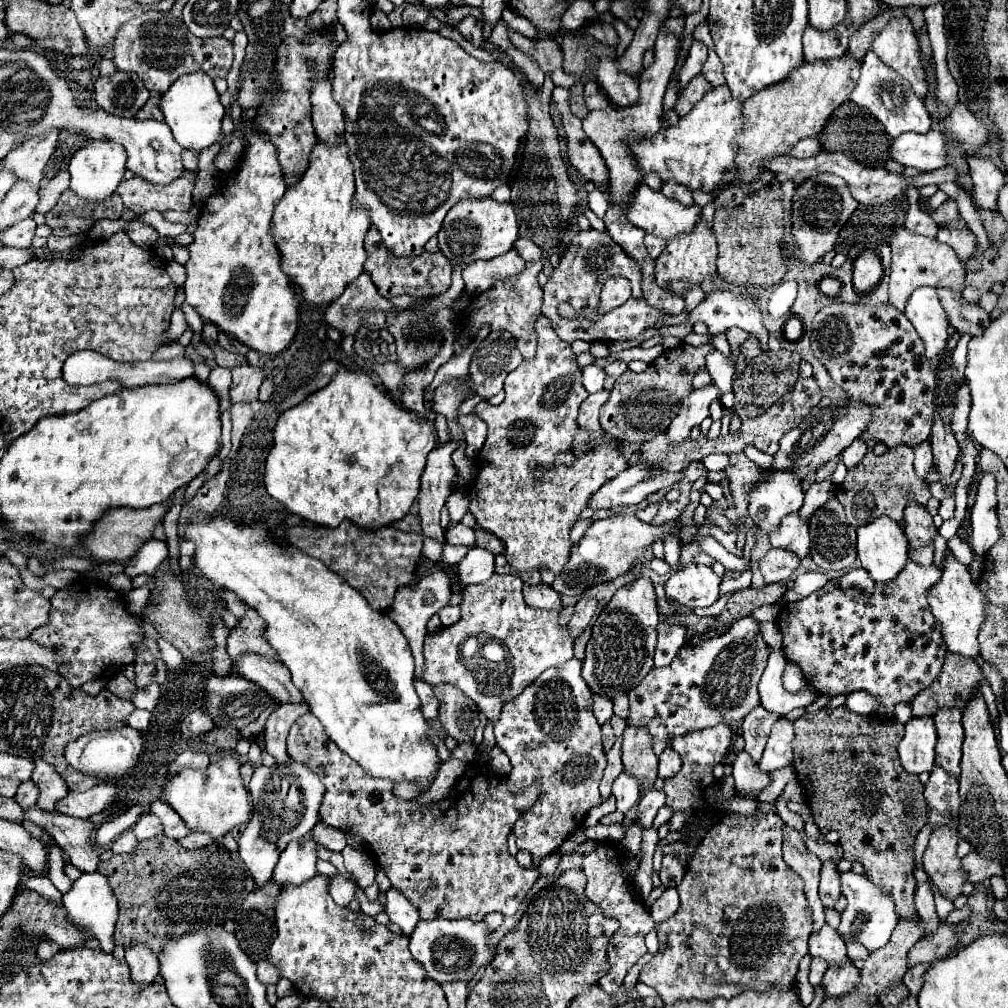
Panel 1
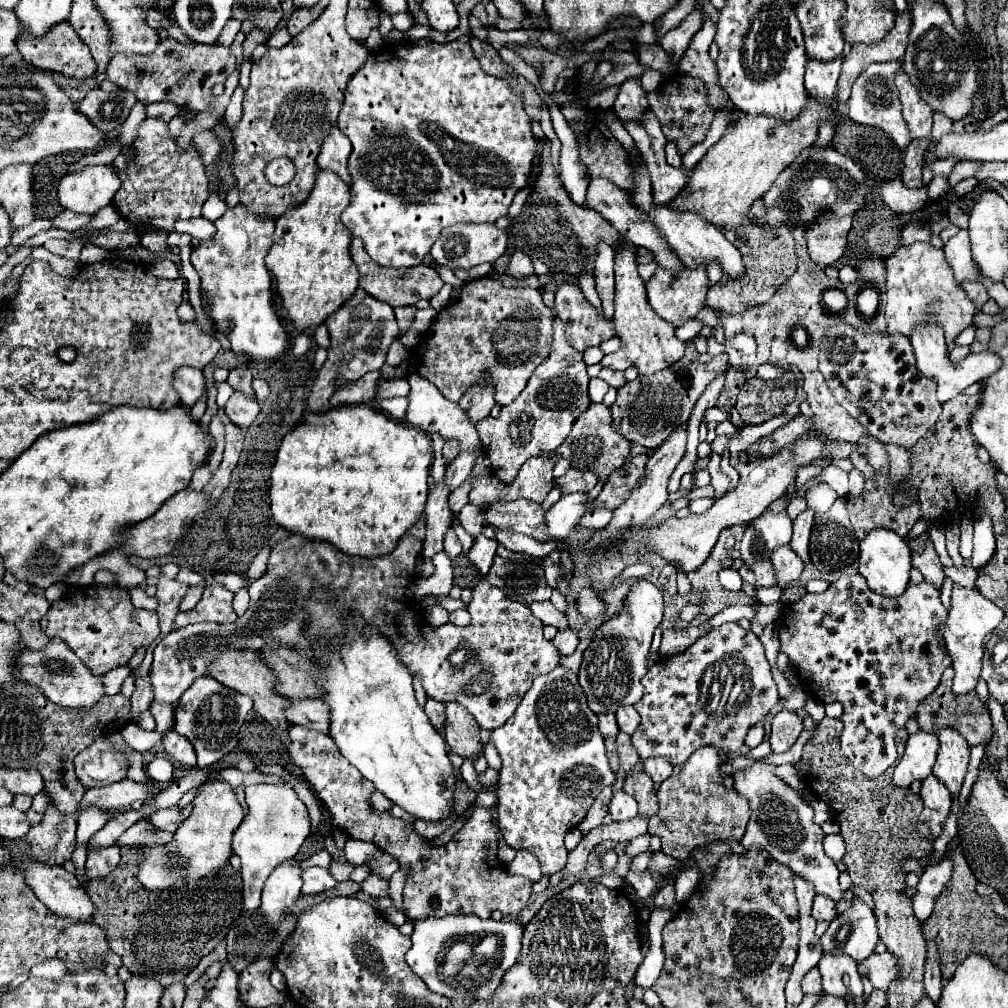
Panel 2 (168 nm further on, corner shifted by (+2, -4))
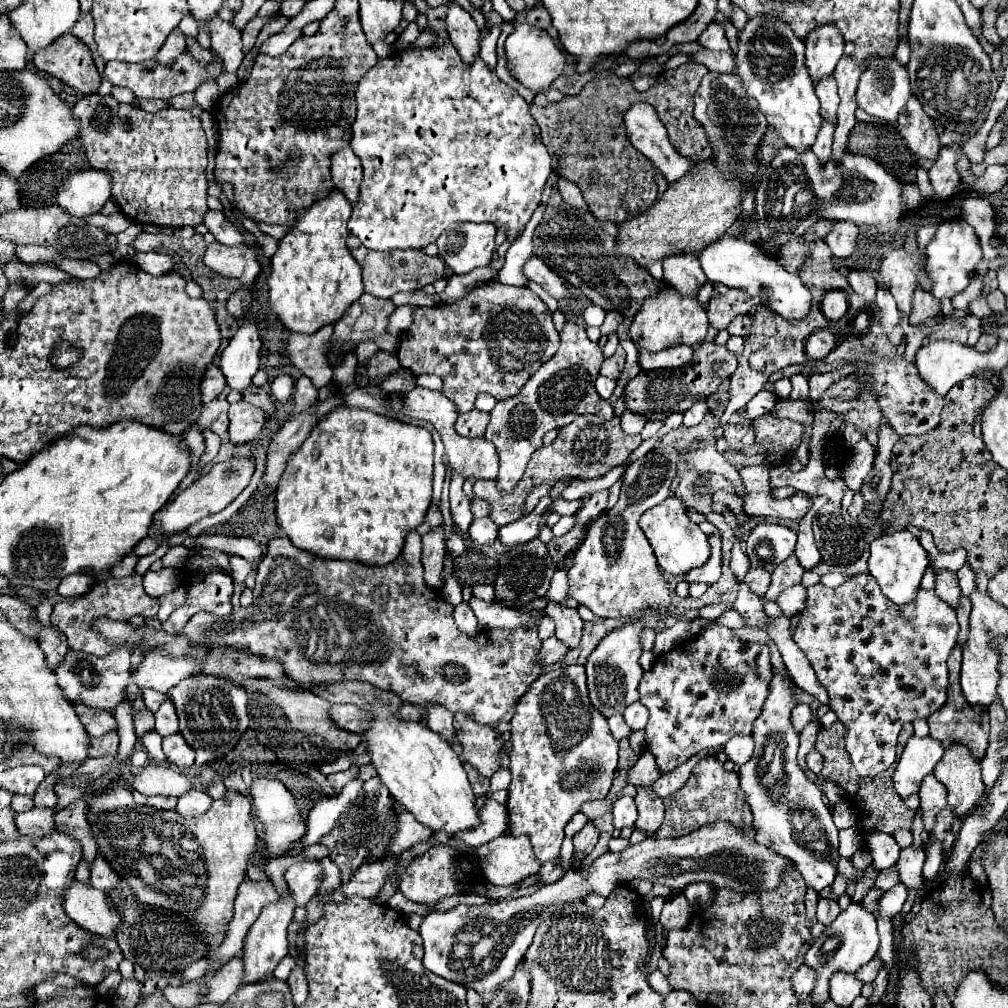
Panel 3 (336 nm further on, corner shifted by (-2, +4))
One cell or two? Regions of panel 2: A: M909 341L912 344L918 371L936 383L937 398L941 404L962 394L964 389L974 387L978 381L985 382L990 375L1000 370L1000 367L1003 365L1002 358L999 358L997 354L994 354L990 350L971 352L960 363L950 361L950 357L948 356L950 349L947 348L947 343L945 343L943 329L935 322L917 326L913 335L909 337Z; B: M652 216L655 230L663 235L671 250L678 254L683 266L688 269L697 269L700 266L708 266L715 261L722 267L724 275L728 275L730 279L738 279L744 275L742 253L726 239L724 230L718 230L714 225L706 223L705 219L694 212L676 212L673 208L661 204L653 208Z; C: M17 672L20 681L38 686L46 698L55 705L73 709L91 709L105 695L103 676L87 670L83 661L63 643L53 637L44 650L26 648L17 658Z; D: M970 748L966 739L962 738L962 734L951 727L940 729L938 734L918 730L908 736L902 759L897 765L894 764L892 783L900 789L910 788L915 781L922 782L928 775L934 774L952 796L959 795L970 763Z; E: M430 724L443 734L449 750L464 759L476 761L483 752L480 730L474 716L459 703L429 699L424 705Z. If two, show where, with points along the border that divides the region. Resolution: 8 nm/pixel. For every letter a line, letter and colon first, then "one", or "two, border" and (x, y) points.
A: one
B: one
C: one
D: two, border (937, 734), (938, 750), (932, 767), (933, 773)
E: two, border (445, 703), (445, 720), (442, 732)

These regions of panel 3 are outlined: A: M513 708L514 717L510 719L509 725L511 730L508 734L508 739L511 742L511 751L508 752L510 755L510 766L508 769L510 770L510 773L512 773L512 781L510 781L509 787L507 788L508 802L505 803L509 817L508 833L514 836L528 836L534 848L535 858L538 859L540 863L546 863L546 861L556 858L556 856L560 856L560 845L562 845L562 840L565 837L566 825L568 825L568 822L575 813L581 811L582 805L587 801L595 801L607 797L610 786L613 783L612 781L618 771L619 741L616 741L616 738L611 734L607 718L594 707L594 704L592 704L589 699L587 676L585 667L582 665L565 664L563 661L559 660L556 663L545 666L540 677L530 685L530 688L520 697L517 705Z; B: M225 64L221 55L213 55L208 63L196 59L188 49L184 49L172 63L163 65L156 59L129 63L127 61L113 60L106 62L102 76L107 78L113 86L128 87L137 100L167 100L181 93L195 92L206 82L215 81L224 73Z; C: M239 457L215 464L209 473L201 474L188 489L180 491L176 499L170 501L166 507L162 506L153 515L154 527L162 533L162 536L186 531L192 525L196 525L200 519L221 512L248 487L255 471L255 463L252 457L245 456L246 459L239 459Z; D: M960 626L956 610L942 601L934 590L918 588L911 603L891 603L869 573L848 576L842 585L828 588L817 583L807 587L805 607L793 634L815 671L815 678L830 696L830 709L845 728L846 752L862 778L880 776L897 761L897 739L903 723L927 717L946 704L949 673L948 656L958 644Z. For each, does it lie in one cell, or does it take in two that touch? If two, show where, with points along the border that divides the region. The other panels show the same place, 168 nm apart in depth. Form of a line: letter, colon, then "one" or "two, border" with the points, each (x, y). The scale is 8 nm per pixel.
A: one
B: one
C: one
D: one

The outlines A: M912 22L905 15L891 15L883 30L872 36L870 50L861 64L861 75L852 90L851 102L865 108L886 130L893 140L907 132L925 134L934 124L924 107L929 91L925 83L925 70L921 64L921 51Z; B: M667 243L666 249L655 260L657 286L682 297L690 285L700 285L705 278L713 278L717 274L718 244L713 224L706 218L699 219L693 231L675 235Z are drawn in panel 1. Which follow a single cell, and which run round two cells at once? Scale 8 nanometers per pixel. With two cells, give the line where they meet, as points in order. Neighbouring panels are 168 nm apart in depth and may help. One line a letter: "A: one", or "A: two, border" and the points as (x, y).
A: two, border (870, 50), (902, 76), (908, 82), (911, 89), (923, 100)
B: one

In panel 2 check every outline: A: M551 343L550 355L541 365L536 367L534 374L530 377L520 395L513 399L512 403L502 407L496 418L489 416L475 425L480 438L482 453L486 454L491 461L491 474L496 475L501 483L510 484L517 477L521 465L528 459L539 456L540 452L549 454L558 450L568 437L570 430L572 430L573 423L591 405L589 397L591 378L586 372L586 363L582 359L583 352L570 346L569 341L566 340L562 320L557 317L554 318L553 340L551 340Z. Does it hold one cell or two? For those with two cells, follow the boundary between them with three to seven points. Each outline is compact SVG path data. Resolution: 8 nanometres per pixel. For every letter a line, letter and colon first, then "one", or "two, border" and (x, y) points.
A: one

